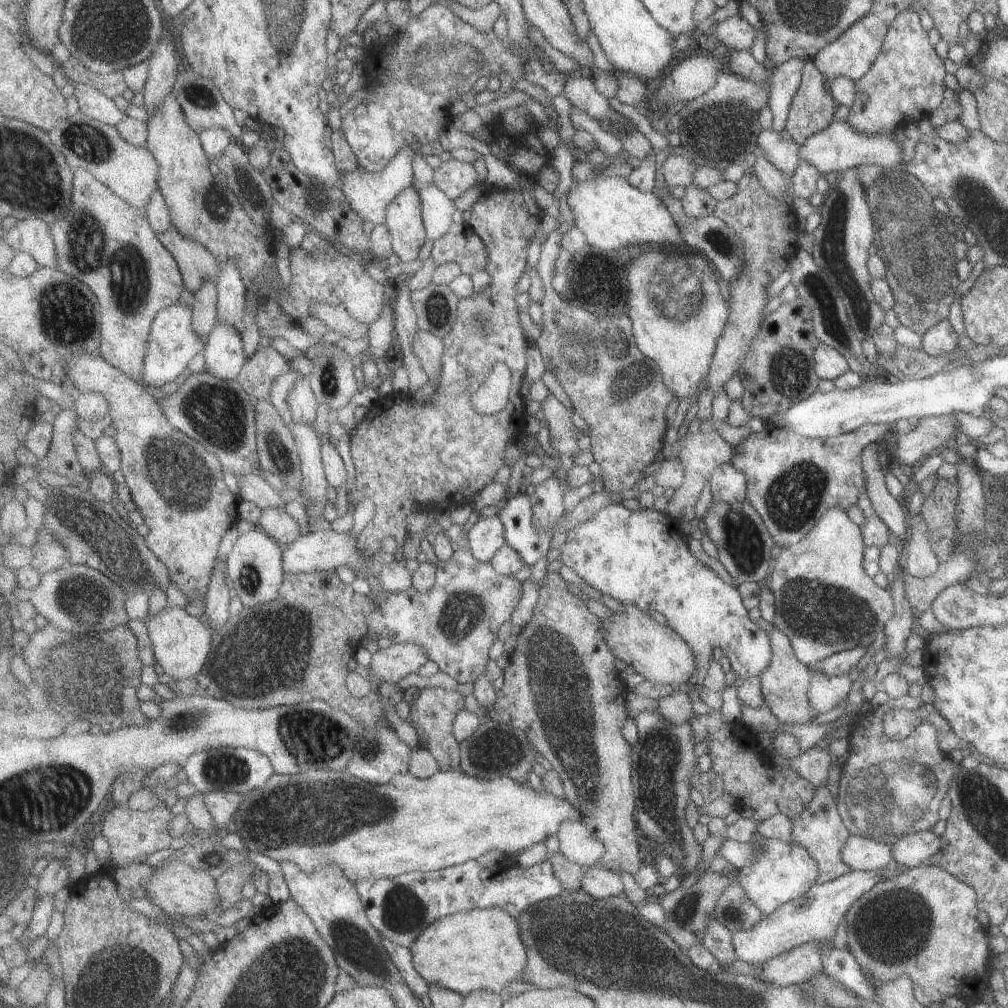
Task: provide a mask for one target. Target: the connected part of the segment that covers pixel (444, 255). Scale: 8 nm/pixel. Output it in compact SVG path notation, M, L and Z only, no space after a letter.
M453 223L441 238L433 243L432 259L439 265L459 263L462 272L472 275L486 268L489 253L485 241L467 223Z

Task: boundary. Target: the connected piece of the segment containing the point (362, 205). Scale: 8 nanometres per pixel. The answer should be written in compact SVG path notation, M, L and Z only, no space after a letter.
M403 147L381 172L372 173L363 170L363 168L357 168L343 174L341 189L348 198L351 208L363 220L369 220L375 225L384 224L389 204L400 192L414 183L413 161L416 154L417 151L411 150L410 147Z

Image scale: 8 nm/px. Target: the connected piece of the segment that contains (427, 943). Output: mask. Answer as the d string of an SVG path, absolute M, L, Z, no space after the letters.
M501 907L478 908L440 918L419 935L412 949L414 967L430 988L437 985L462 995L483 989L501 993L509 984L522 978L528 963L528 950L523 942L522 932L519 932L519 924Z

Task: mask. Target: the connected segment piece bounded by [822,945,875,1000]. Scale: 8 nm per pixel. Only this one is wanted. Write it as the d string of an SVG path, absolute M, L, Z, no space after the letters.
M829 945L822 950L824 972L832 979L837 980L847 990L865 1000L873 1000L875 987L868 983L860 971L855 957L846 950L839 950Z

